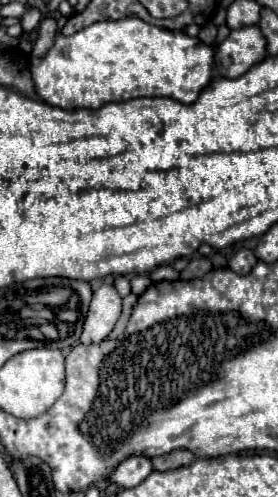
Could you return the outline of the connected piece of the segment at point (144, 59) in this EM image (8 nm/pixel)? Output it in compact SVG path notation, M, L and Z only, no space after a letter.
M122 18L96 22L72 36L58 34L54 46L42 60L30 58L30 72L40 98L60 108L100 108L108 102L154 96L168 96L182 104L192 104L214 80L214 52L214 46L208 46L182 30L164 30L140 18Z

